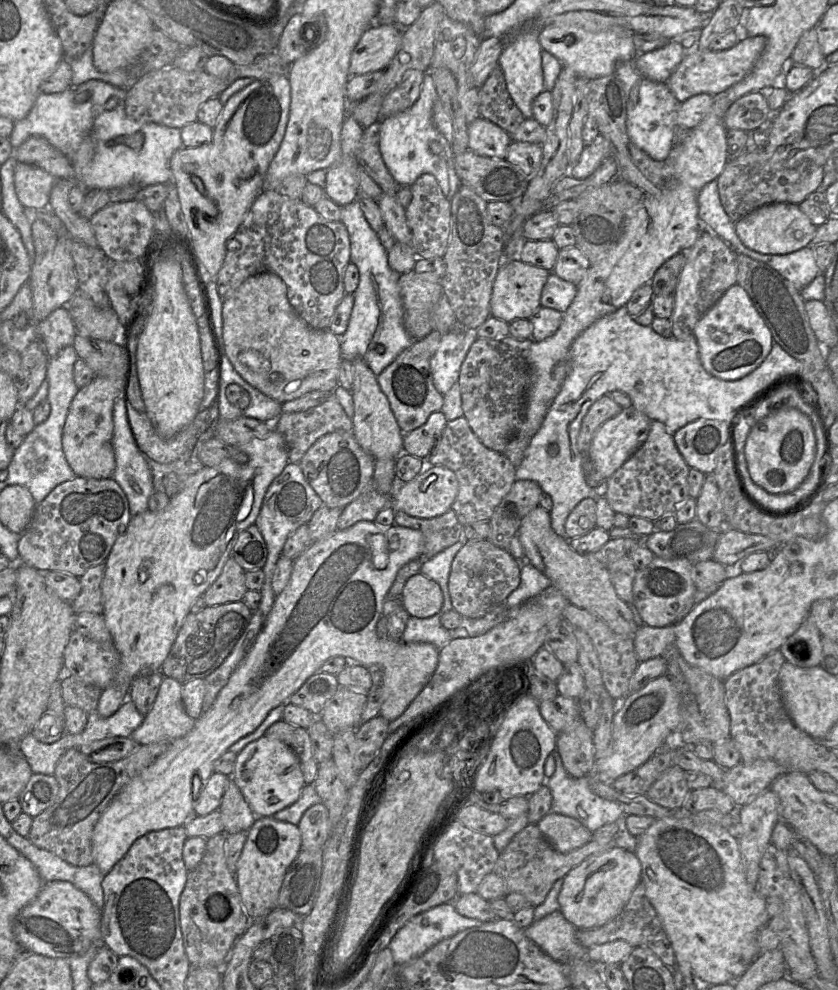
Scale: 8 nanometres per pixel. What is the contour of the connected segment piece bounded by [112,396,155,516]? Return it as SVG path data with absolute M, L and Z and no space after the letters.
M123 396L118 397L113 405L113 438L112 445L115 454L116 467L112 478L123 489L132 516L148 510L148 500L155 491L153 487L152 473L148 465L148 460L139 450L127 419L126 400Z

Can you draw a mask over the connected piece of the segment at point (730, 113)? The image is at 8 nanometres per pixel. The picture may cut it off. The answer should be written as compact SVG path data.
M760 92L748 93L736 100L726 111L724 126L726 130L740 129L745 132L764 127L772 118L767 99Z

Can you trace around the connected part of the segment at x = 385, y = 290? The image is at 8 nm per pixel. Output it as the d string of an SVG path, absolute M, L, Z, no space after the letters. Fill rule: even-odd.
M357 200L341 206L340 221L349 234L350 262L359 270L359 283L353 293L354 304L348 327L340 337L341 355L342 359L350 361L363 359L378 376L414 342L404 327L404 308L398 286L400 274L389 267L388 252L382 246L378 233L367 222ZM378 344L385 346L384 354L376 352Z

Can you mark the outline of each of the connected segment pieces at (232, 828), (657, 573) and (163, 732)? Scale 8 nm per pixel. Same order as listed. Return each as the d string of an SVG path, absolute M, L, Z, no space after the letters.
M231 777L225 789L219 811L223 823L222 833L225 835L247 832L255 821L255 814Z
M654 555L647 567L637 569L633 582L633 605L645 625L665 627L679 622L691 611L696 591L691 577L692 566L686 558L662 559Z
M163 678L152 709L145 716L142 724L130 736L134 741L140 745L172 742L184 737L194 728L196 720L189 717L184 709L182 686L183 684L173 678Z

